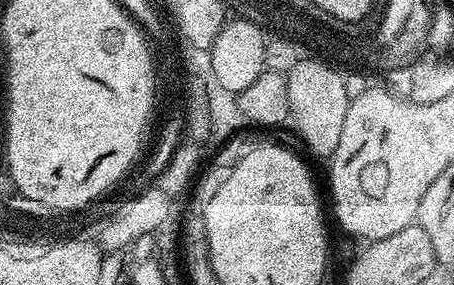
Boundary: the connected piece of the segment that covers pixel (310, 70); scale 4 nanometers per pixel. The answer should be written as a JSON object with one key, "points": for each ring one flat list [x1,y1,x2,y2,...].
{"points":[[301,58,286,74,290,90,290,120,300,131,304,144,316,156,330,158,338,150,338,138,346,122,350,91,331,63,320,58]]}

